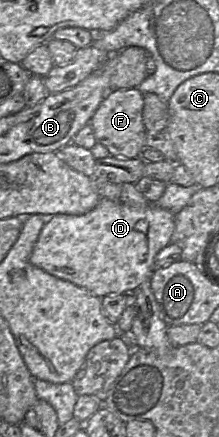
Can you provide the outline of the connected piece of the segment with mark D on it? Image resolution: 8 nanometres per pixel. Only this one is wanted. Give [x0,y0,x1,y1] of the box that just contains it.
[29,198,175,295]

